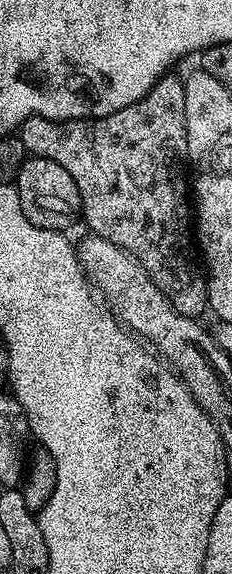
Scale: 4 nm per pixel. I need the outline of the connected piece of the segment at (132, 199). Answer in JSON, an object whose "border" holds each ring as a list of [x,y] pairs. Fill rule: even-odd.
{"border":[[[172,72],[165,74],[157,80],[154,88],[150,88],[150,92],[146,92],[146,96],[142,96],[142,100],[101,118],[70,118],[63,122],[42,116],[27,118],[20,126],[18,137],[29,155],[54,160],[54,164],[62,164],[62,168],[74,176],[74,184],[78,184],[80,193],[82,222],[92,229],[89,231],[133,254],[142,268],[146,268],[150,280],[158,284],[166,300],[170,300],[182,316],[199,319],[200,313],[209,309],[208,280],[194,253],[190,182],[184,179],[188,156],[186,92],[184,78],[175,78],[174,75]]]}

